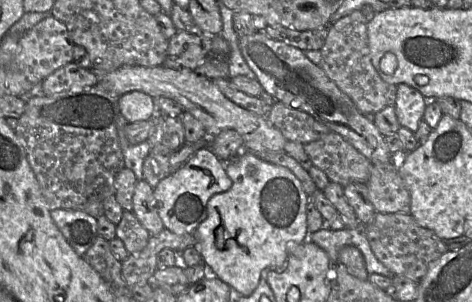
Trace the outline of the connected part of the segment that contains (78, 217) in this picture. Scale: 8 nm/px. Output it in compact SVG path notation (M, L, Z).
M65 209L51 210L50 217L75 253L83 258L98 236L96 218Z

